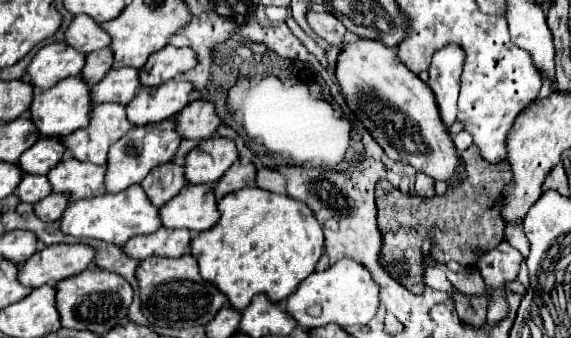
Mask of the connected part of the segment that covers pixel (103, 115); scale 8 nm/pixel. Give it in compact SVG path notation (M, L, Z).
M120 103L94 105L90 111L88 127L62 137L62 145L78 161L104 165L108 147L116 143L116 139L126 135L130 127L134 125L126 119L126 109Z

